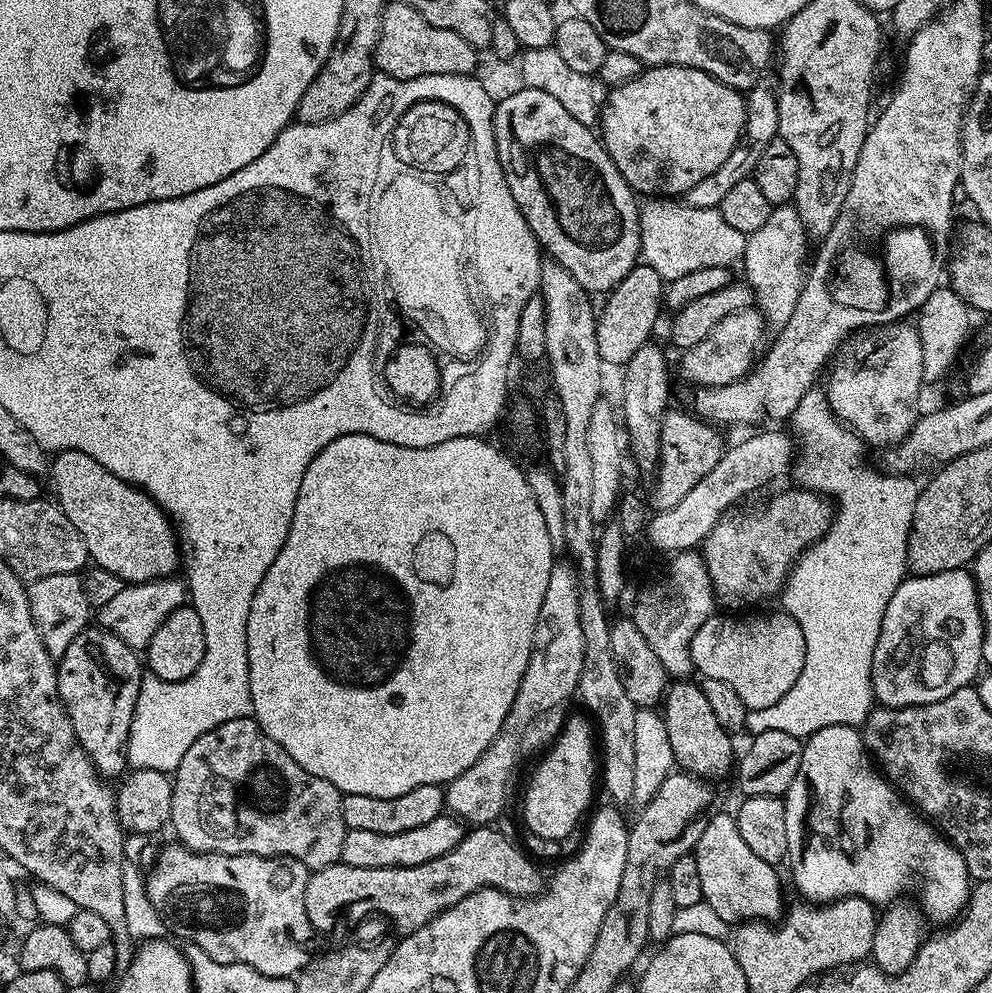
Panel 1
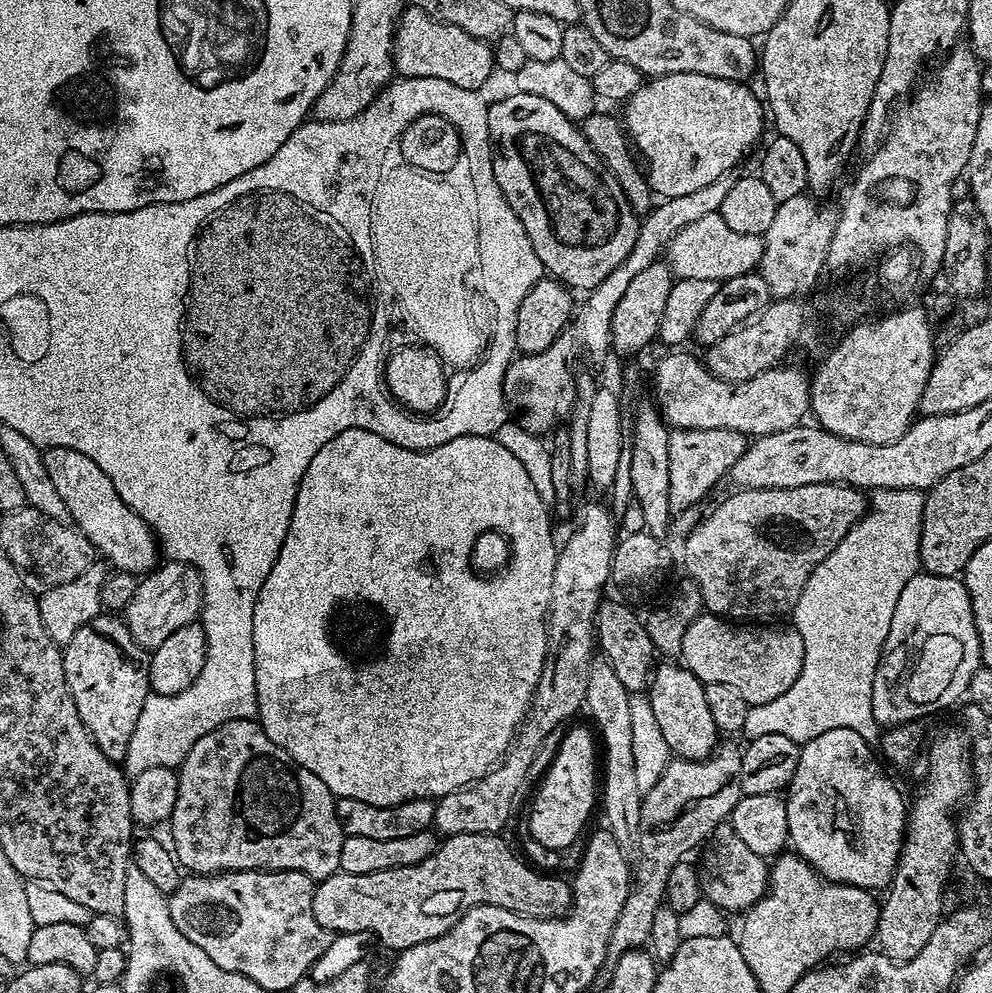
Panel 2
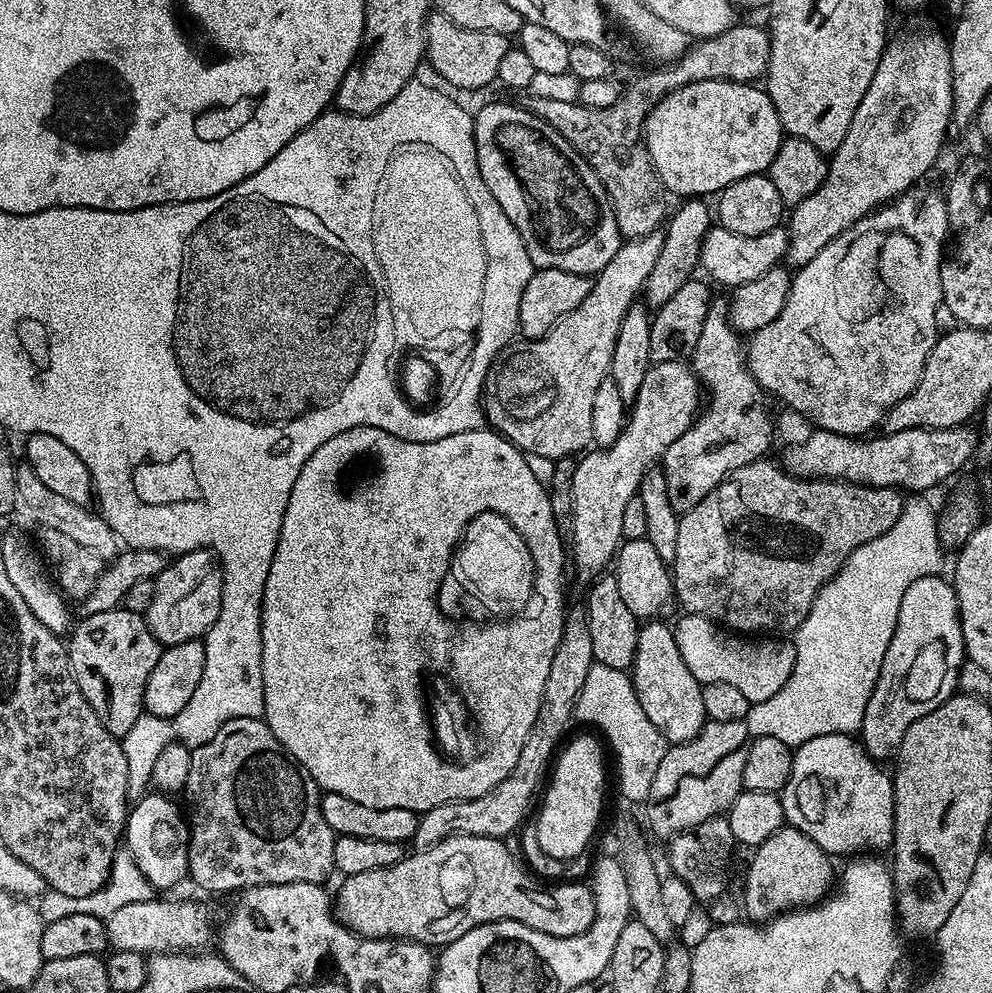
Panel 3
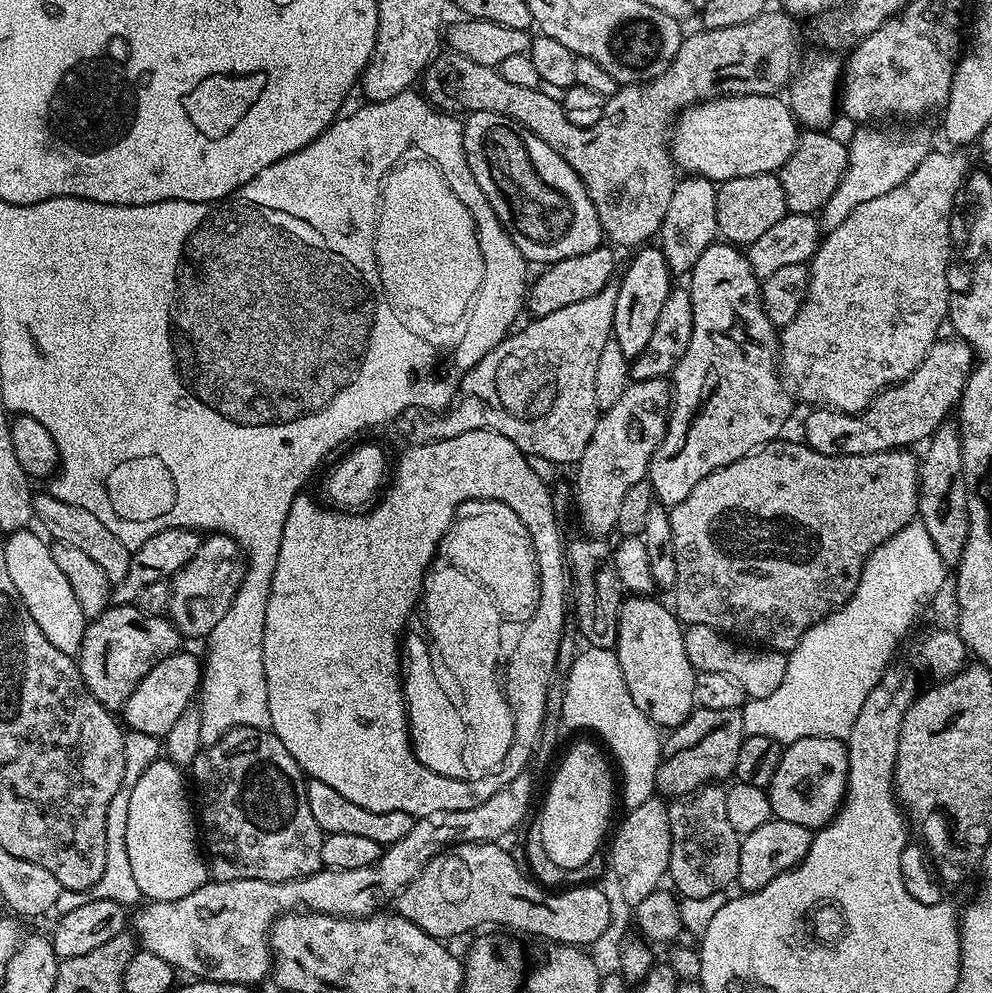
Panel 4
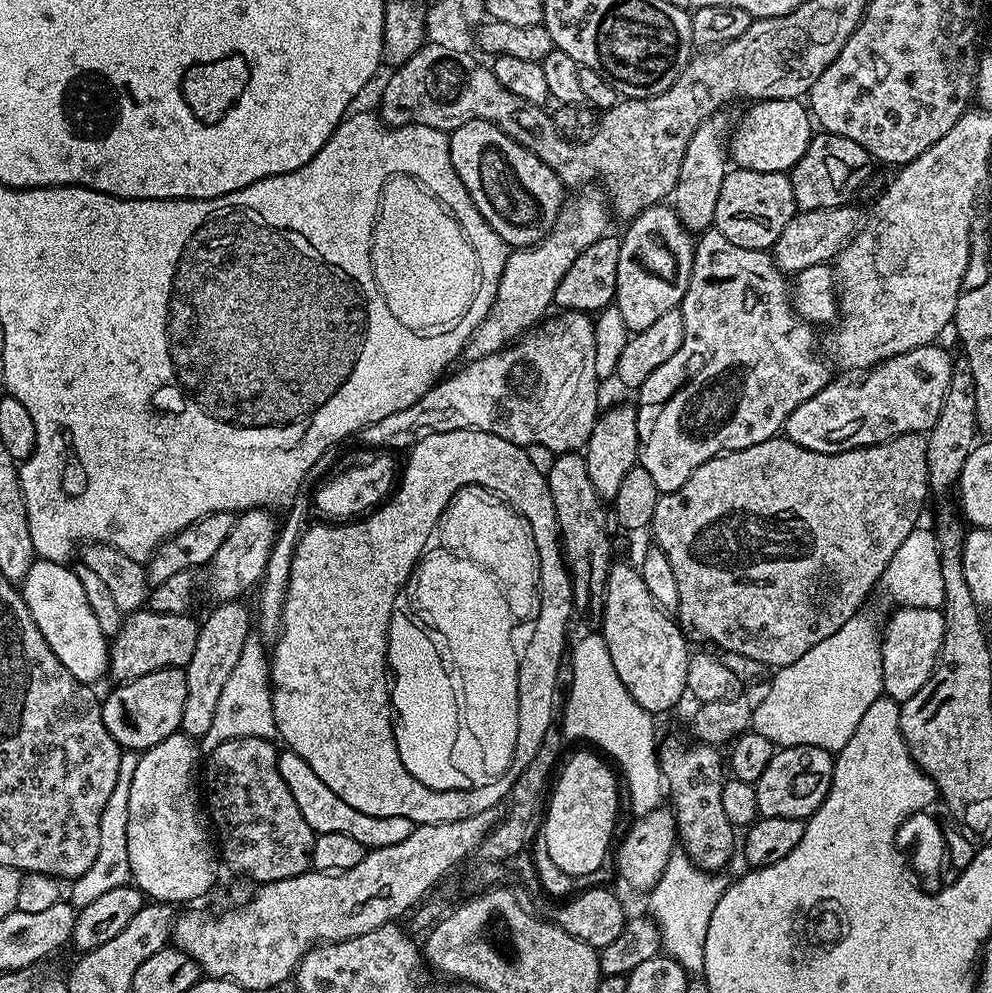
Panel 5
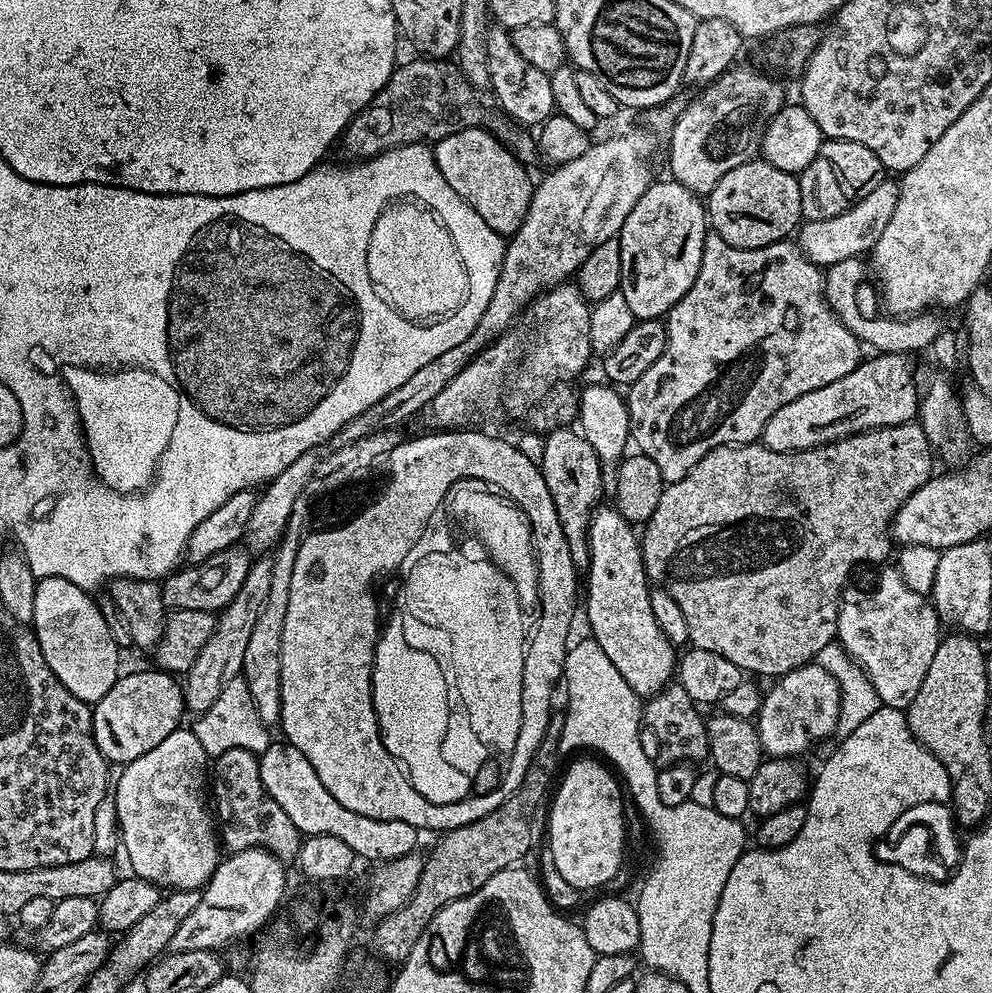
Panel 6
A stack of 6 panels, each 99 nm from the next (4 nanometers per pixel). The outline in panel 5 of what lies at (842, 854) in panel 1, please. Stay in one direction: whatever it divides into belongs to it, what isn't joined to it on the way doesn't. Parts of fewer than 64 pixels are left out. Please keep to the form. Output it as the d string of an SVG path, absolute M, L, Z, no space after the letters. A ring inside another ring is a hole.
M790 746L773 751L762 778L756 780L758 813L763 818L794 818L807 821L822 806L836 765L833 753L818 746Z

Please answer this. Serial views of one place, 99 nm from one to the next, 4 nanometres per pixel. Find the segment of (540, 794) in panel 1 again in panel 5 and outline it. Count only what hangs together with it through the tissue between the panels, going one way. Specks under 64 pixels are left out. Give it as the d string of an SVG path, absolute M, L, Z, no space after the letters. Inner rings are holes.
M595 751L592 752L576 752L569 760L567 757L563 761L550 792L542 825L542 838L546 842L546 850L550 850L550 858L554 858L554 862L561 870L566 870L566 874L577 878L594 875L603 866L604 859L607 856L609 859L610 849L614 844L612 831L616 828L616 807L620 804L620 796L622 800L621 789L620 792L616 789L617 773L610 767L607 759L601 758Z

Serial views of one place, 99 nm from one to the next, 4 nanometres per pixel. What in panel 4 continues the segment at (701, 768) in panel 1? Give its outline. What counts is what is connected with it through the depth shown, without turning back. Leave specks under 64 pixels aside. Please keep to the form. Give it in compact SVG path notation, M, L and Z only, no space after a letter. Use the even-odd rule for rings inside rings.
M629 595L620 605L620 625L614 649L618 662L622 666L622 678L626 678L626 690L630 690L630 698L634 698L634 706L646 714L646 718L657 729L675 730L688 720L690 713L696 708L694 698L694 678L696 668L686 658L686 642L684 628L676 619L675 611L658 601L651 595Z

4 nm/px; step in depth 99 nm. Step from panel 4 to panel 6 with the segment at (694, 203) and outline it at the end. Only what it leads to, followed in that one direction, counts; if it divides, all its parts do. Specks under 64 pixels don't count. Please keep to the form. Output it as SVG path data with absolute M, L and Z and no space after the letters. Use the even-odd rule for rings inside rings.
M733 66L727 72L723 72L717 80L713 80L711 84L703 89L701 96L696 96L692 100L692 104L685 103L682 111L676 118L676 123L671 125L670 132L672 137L668 140L668 168L671 179L676 180L682 186L686 186L690 191L697 194L707 194L714 190L714 186L718 186L718 178L722 178L722 174L726 174L729 170L734 170L734 166L742 166L747 160L753 159L760 151L760 140L764 137L766 126L774 118L774 114L778 114L778 110L784 107L786 97L784 97L784 88L772 76L767 76L764 72L759 72L756 68L740 68L741 66Z

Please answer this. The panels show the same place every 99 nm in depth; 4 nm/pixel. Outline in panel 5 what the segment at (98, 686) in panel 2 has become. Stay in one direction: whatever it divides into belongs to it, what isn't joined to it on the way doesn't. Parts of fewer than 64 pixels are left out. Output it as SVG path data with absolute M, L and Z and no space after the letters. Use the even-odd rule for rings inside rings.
M151 610L125 615L108 646L107 675L113 676L113 681L127 682L142 678L142 674L150 674L154 670L184 668L190 658L194 658L194 646L200 633L200 624L190 617L188 614L158 614Z

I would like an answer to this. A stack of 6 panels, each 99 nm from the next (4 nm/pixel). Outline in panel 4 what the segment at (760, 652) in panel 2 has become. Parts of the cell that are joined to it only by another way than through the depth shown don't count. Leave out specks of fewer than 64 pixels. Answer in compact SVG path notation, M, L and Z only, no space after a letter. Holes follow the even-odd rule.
M690 624L684 628L684 641L686 658L690 658L697 672L726 674L742 685L745 697L753 700L766 698L766 694L774 694L774 690L782 686L782 678L786 678L788 656L785 653L774 652L763 646L745 646L710 626L697 624Z

